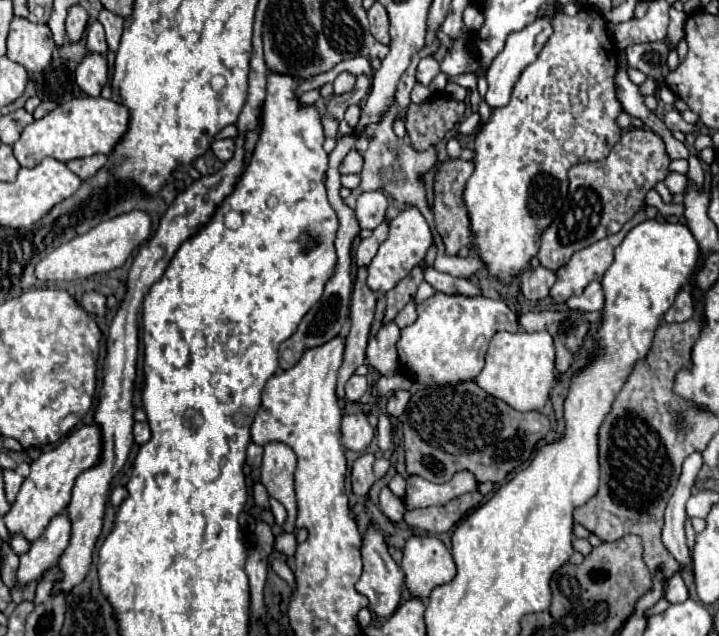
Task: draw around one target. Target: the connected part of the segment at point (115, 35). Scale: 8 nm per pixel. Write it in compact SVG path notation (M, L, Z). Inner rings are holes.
M101 10L99 22L105 28L105 38L107 38L109 50L115 52L117 46L119 46L119 40L121 40L121 32L123 32L123 18L113 14L113 12L109 12L109 10Z

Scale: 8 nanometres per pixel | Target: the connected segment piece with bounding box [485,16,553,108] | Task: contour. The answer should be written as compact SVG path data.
M537 18L533 24L525 26L521 32L513 32L509 34L507 38L507 44L503 48L503 52L493 60L493 64L489 66L487 70L487 82L489 82L489 90L485 94L485 102L491 106L491 108L501 108L509 102L511 98L511 90L519 78L519 74L531 64L535 62L535 58L539 56L539 50L545 46L547 38L553 34L553 28L551 28L551 20L545 20L545 18Z

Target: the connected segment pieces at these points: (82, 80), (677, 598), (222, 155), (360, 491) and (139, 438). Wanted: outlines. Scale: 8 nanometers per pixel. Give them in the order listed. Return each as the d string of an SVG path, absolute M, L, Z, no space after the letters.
M87 54L75 70L75 82L87 96L99 96L107 80L109 72L103 54Z
M675 574L673 578L669 578L667 582L667 592L665 592L665 598L671 602L671 604L677 604L677 602L685 602L689 596L687 596L687 586L681 578L681 574Z
M213 140L211 150L213 150L213 154L215 154L221 162L227 162L227 160L233 158L235 142L233 142L233 140Z
M363 452L353 462L353 468L351 468L351 486L353 486L353 492L357 496L365 496L369 492L369 488L375 484L373 462L375 462L375 456L371 452Z
M135 422L135 426L133 426L133 436L135 436L135 442L137 442L137 444L145 444L145 442L151 438L149 424L147 424L147 422Z

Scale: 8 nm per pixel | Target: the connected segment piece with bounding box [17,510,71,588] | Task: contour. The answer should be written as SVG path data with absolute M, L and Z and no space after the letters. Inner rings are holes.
M65 510L49 522L45 532L31 544L29 552L21 556L17 586L23 588L31 580L39 580L47 568L55 566L59 556L69 546L69 538L71 538L71 520Z

